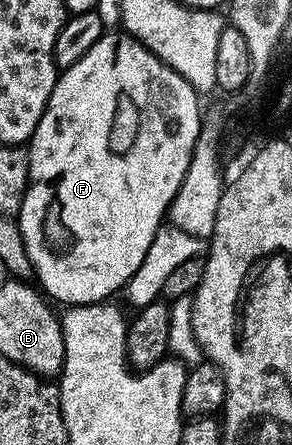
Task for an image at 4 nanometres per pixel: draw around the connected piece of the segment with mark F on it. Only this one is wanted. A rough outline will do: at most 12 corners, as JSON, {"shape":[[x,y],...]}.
{"shape":[[105,33],[56,78],[17,216],[38,286],[102,303],[189,169],[200,96]]}

